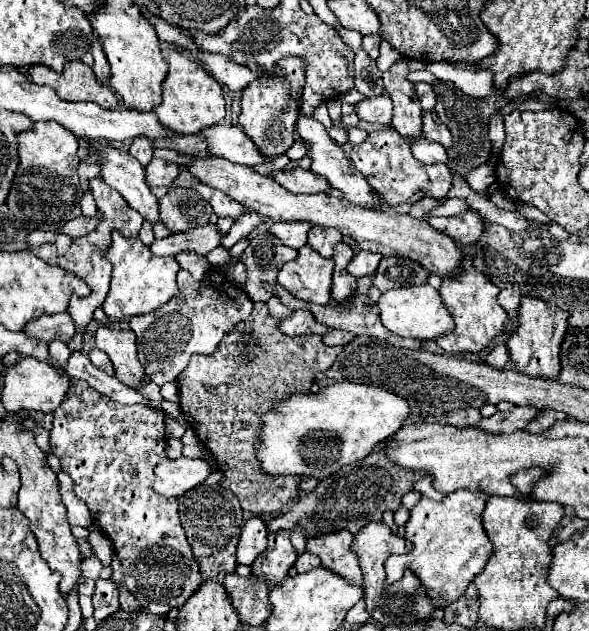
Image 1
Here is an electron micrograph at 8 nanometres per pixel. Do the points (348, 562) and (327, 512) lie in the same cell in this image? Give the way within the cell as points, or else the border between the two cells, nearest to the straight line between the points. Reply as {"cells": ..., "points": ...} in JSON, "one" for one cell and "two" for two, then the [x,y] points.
{"cells":"two","points":[[307,538],[313,538],[314,536],[319,536],[320,534],[327,534],[328,532],[340,531],[343,529],[349,530],[353,535]]}

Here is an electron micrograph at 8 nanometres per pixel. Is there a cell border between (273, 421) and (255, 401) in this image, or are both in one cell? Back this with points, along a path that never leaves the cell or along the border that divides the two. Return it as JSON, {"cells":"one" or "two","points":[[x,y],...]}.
{"cells":"two","points":[[280,476],[262,472],[260,460],[257,457],[258,448],[261,446],[260,436],[263,417],[270,410],[289,400],[292,396],[309,393]]}

